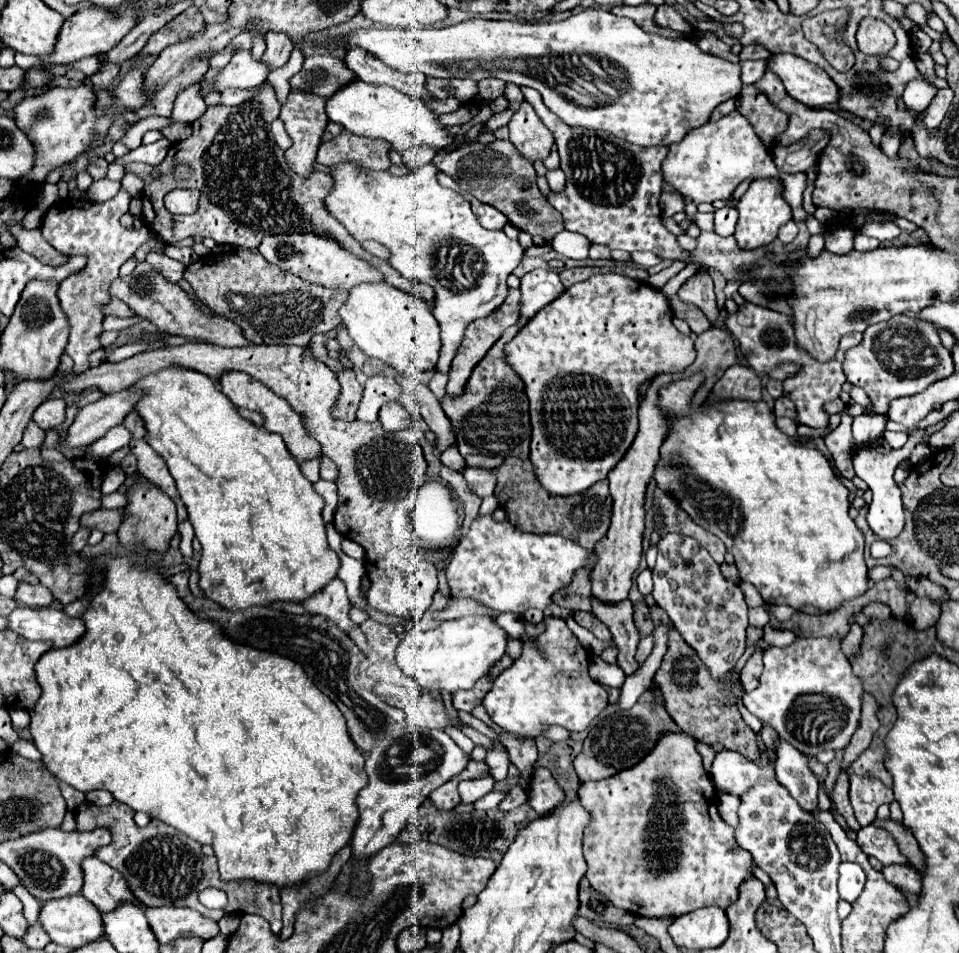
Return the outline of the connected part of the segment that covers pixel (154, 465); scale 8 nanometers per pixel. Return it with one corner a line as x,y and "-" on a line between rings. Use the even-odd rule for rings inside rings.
132,440
130,442
130,450
138,460
138,474
142,474
144,478
148,478
154,486
158,486
162,492
166,492
174,504
176,504
178,520
188,519
188,513
184,502
180,500
180,494
176,490
174,478
170,476
166,462
162,460
162,456
146,442
146,440

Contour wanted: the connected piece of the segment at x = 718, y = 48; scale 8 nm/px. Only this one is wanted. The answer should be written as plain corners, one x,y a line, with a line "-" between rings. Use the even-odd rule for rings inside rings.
712,30
704,32
704,36
698,40
698,46
704,50
704,52
712,52
716,56
724,56
724,60
732,60
732,62
740,62
740,58
736,54
732,54
730,46
724,44

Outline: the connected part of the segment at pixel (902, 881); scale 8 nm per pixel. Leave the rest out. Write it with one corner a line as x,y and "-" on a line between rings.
886,866
882,870
884,878
898,886
900,890
906,890
906,892
914,892
914,894
920,894
920,888
922,888
922,882
920,882
920,874
914,870
914,868
900,868
900,866

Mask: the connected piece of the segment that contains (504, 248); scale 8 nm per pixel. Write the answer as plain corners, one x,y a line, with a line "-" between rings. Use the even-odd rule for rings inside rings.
338,164
334,168
336,188
326,200
326,210
340,220
356,240
376,240
390,250
390,266
398,270
410,282
430,284
436,292
434,318
442,328
442,354
438,360
438,372
448,372
464,330
470,322
490,316
498,310
508,296
508,276
522,262
524,248
518,240
508,238
502,230
486,230
470,210
468,200
448,188
442,188
436,180
438,168
426,164
418,172
406,176
392,176
388,172
364,172
354,164
-
462,244
472,246
480,260
482,270
472,284
460,284
458,280
446,280
434,270
436,256
442,246

